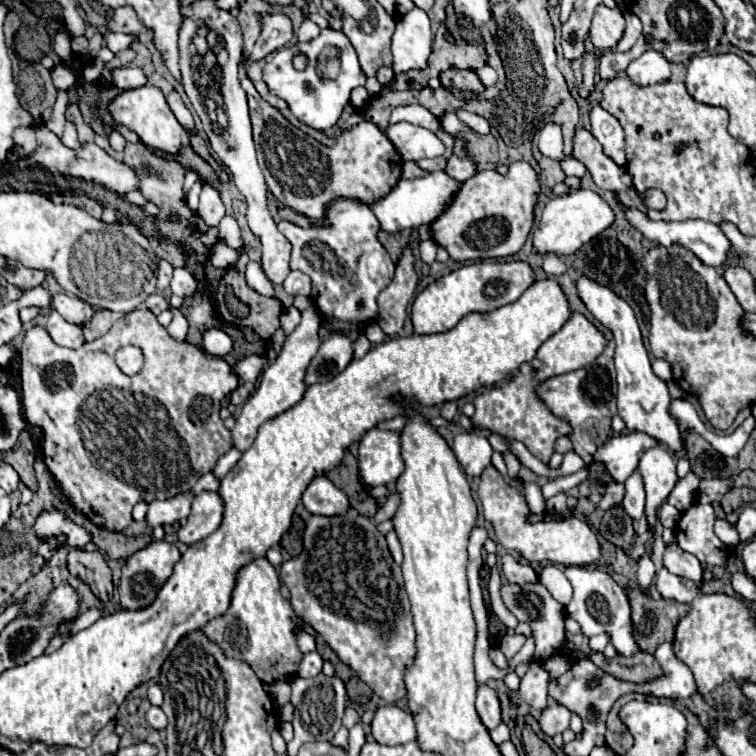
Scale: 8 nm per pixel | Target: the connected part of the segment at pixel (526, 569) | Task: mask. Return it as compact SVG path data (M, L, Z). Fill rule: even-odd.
M510 555L502 557L502 573L508 579L508 583L538 583L536 571L530 565L520 563Z

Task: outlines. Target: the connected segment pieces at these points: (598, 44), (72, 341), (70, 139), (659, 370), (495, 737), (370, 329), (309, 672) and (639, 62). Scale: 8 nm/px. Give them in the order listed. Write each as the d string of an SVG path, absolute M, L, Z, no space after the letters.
M598 5L590 27L590 41L600 51L616 49L618 41L624 35L624 29L626 21L620 9L608 9L606 5Z
M52 309L52 313L48 315L48 323L46 329L50 333L50 337L62 345L62 347L70 347L70 349L78 349L84 343L84 335L82 329L78 325L68 323L56 309Z
M66 123L66 129L64 129L64 135L62 135L62 143L66 145L66 147L72 147L72 149L76 149L76 147L82 147L82 143L80 143L80 139L78 139L78 133L76 133L76 127L74 127L74 123Z
M654 359L652 361L652 369L654 373L664 379L664 381L672 381L672 369L670 369L670 363L664 361L664 359Z
M500 723L496 729L490 731L490 737L492 737L492 741L494 741L496 745L500 745L500 743L504 743L504 741L510 741L510 731L508 731L508 727L506 727L504 723Z
M373 322L365 328L365 335L372 344L378 344L384 341L386 335L380 329L380 326Z
M314 651L314 653L308 653L308 655L304 655L304 659L302 659L302 663L300 663L298 675L304 677L304 679L316 677L316 675L322 673L322 665L324 665L324 661L322 661L322 657L320 657L316 651Z
M646 51L628 65L626 73L638 85L656 85L670 81L672 67L674 63L670 59L664 59L660 51Z

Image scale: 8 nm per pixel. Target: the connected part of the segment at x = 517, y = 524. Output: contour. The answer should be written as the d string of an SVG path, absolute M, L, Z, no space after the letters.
M490 465L482 477L480 477L480 489L478 489L484 517L494 525L496 539L506 549L518 551L528 563L542 563L552 561L560 565L592 565L600 557L600 545L596 539L596 533L578 517L570 515L556 521L540 521L540 523L528 523L528 507L524 503L524 497L518 493L516 487L510 487L502 481L500 473Z

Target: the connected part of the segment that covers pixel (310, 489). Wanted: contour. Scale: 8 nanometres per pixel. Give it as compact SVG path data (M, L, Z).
M324 475L312 479L312 483L302 493L302 501L310 513L326 515L326 517L342 515L350 507L348 497L338 487L334 487Z

